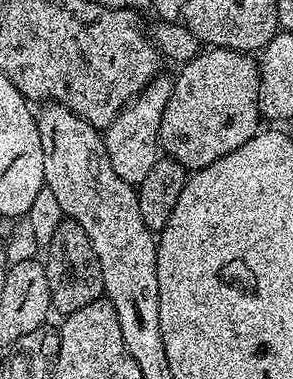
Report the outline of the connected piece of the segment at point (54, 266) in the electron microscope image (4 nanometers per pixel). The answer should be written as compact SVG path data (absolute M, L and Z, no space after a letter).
M63 219L45 249L50 303L57 312L59 309L59 314L75 313L80 311L80 307L88 307L88 303L103 300L104 275L100 275L100 259L96 259L96 251L92 251L92 243L88 243L84 227L75 221Z

